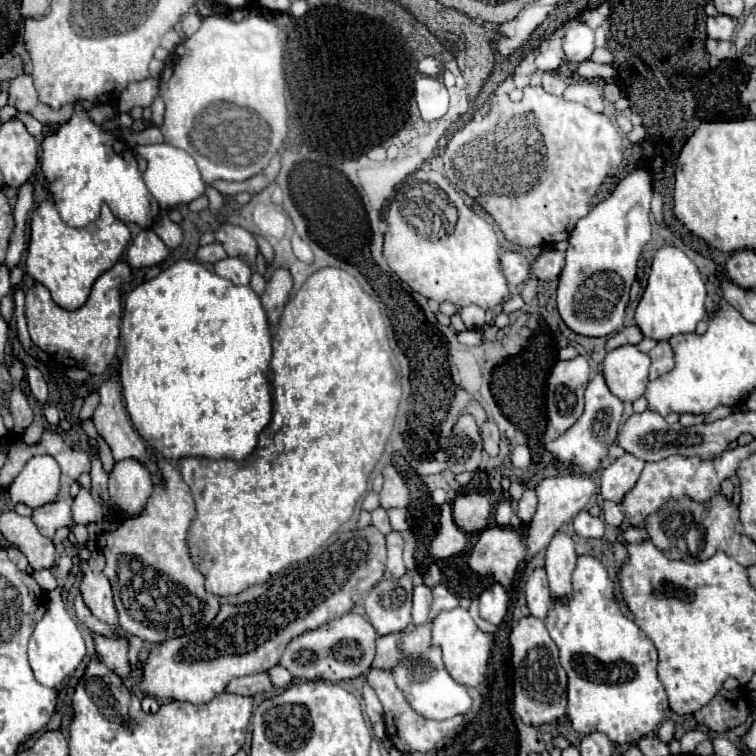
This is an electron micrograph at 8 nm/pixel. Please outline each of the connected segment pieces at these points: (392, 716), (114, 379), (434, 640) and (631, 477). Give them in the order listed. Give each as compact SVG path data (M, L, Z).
M371 669L369 675L367 675L367 681L369 685L375 689L383 709L385 709L385 725L387 725L387 735L389 735L389 741L401 751L401 753L413 753L413 751L421 751L421 753L427 753L429 749L435 747L435 743L439 739L443 739L451 729L455 729L457 725L461 725L463 717L457 715L453 719L447 719L447 721L433 721L433 719L425 719L423 715L415 713L411 709L411 705L407 703L407 699L403 697L403 693L399 691L399 687L395 685L395 679L391 673L387 671L381 671L381 669Z
M119 375L107 377L107 379L101 383L101 387L99 387L99 395L101 395L101 403L99 403L99 407L95 409L95 413L93 413L93 421L95 421L97 433L99 433L99 435L107 441L107 445L111 447L115 461L121 461L121 459L127 459L127 457L135 457L135 459L139 459L139 461L143 461L143 463L147 465L147 469L151 471L153 481L159 483L161 477L159 477L159 473L157 473L157 465L147 457L145 445L143 445L139 433L133 429L133 425L131 425L131 421L129 421L129 415L127 415L127 411L125 411L125 407L123 407Z
M455 607L451 611L441 611L433 619L431 627L431 645L439 647L443 651L443 663L449 675L467 687L481 687L487 679L487 667L489 667L489 655L493 645L493 635L483 633L475 621L471 619L467 609Z
M625 453L623 457L615 459L613 463L609 463L603 471L601 471L601 479L599 479L599 495L603 499L615 501L619 503L623 499L623 495L633 489L633 485L637 483L641 471L643 471L643 461L637 459L631 453Z

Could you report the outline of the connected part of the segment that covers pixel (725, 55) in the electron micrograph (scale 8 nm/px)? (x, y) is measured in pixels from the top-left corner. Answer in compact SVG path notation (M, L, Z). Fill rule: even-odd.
M707 41L707 53L717 59L729 59L731 57L731 41Z

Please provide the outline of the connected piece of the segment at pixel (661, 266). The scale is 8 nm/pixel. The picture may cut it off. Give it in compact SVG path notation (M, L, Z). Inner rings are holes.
M663 245L655 253L645 293L635 311L637 327L641 329L643 337L655 341L669 341L675 335L693 333L695 325L707 315L705 295L705 281L697 271L695 263L681 249L673 245Z

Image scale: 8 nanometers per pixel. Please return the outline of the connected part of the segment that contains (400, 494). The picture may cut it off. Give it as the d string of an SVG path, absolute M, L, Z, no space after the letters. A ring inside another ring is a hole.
M387 465L383 469L383 489L379 493L381 497L381 507L391 509L391 507L407 507L409 503L409 489L403 483L401 475L393 465Z

